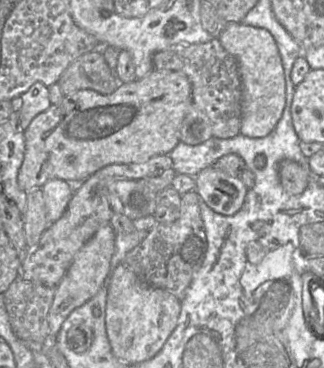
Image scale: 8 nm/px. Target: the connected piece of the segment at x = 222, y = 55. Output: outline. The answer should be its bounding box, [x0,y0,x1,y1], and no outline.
[153,39,242,145]

